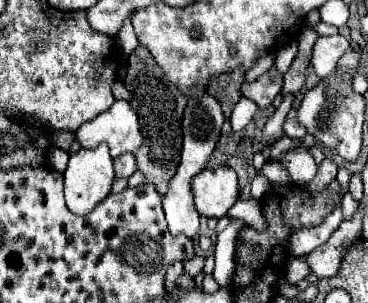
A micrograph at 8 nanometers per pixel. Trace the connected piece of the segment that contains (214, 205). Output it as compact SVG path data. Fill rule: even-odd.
M230 167L204 169L192 181L194 203L200 215L222 219L228 215L228 209L238 201L238 177Z

